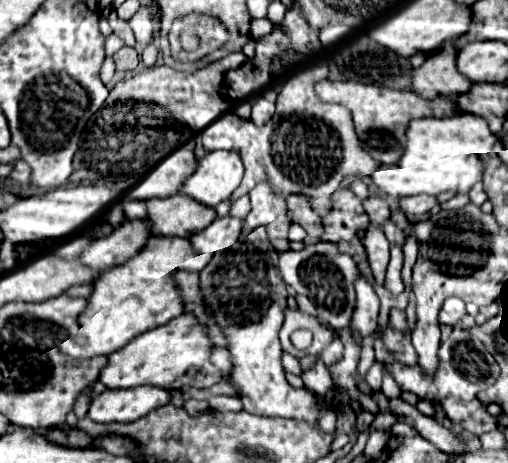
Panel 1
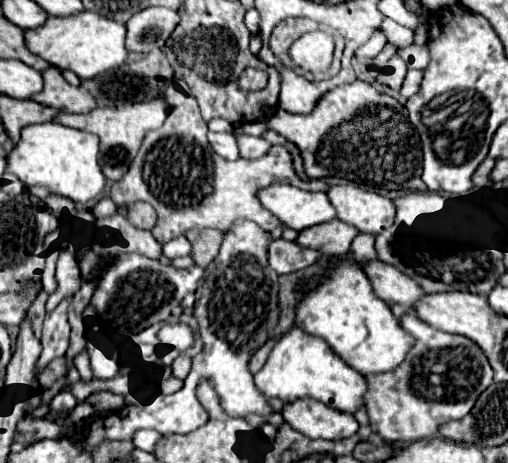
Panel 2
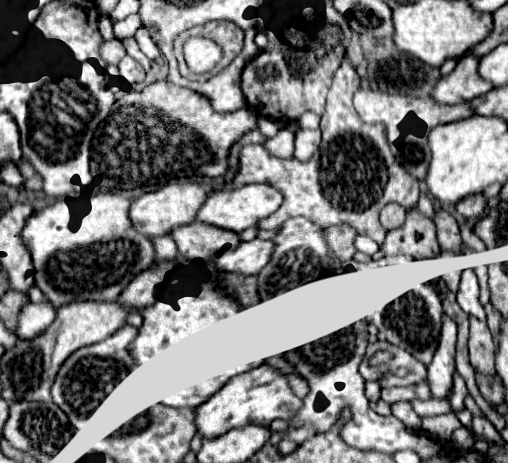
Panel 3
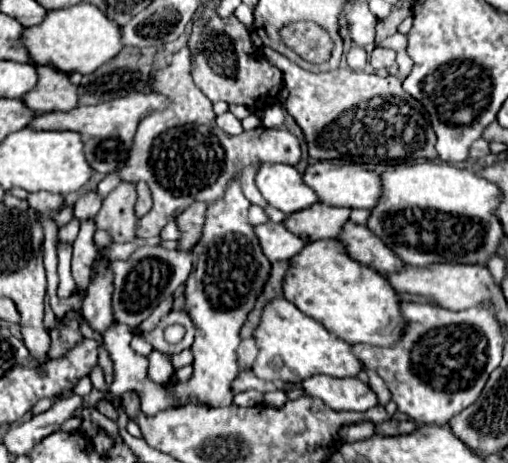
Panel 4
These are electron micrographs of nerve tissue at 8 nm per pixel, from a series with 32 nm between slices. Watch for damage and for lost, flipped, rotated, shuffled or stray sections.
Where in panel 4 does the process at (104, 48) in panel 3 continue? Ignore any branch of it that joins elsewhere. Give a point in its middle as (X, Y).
(398, 42)

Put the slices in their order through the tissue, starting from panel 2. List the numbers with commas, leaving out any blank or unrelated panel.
2, 3, 1, 4

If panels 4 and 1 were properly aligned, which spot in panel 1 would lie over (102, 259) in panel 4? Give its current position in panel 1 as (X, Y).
(360, 254)

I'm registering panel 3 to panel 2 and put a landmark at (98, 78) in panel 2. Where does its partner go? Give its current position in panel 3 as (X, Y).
(420, 66)

